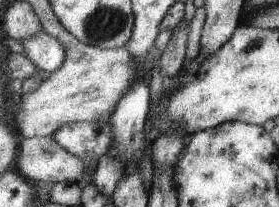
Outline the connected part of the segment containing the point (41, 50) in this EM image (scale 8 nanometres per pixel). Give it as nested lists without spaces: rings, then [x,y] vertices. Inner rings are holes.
[[[45,31],[24,38],[21,44],[22,54],[45,75],[56,71],[66,59],[66,50],[59,39],[50,37]]]

